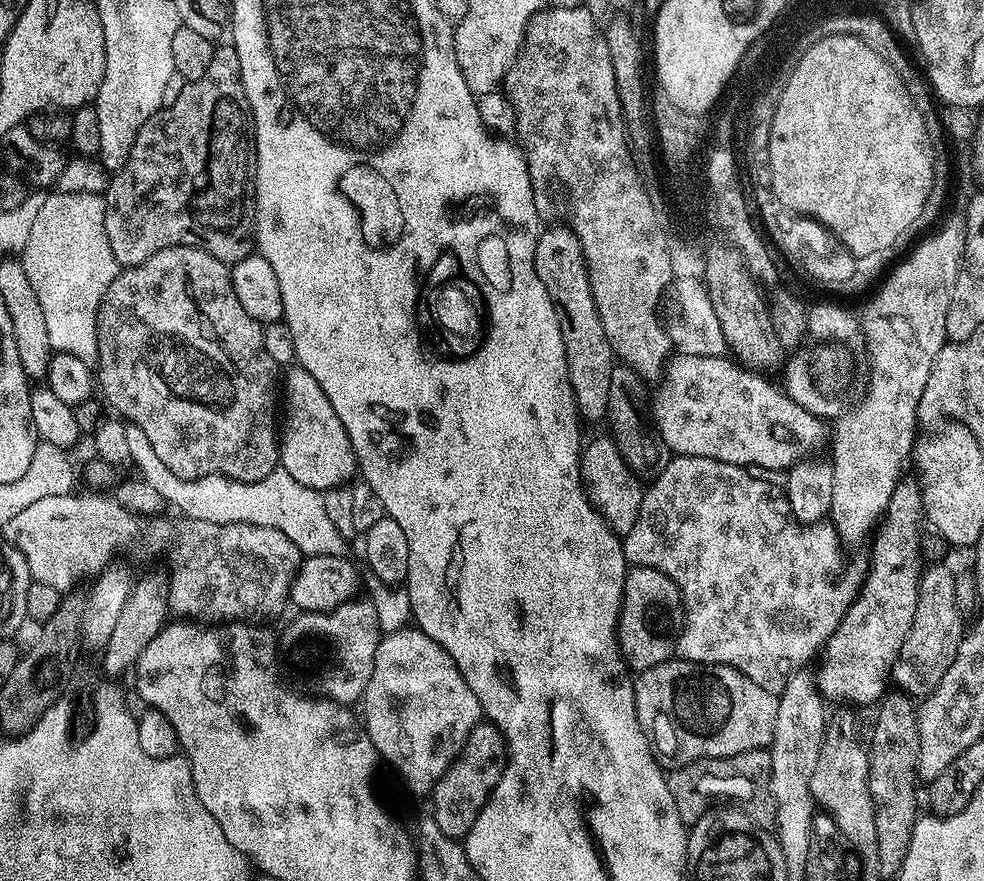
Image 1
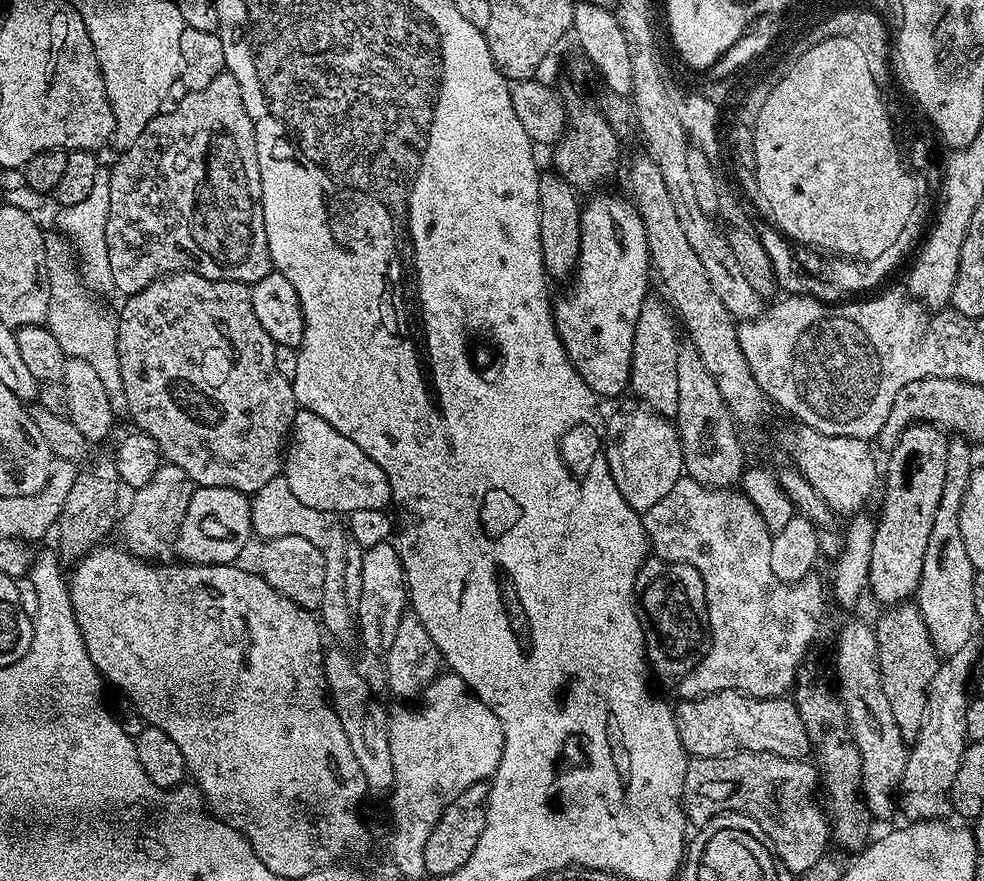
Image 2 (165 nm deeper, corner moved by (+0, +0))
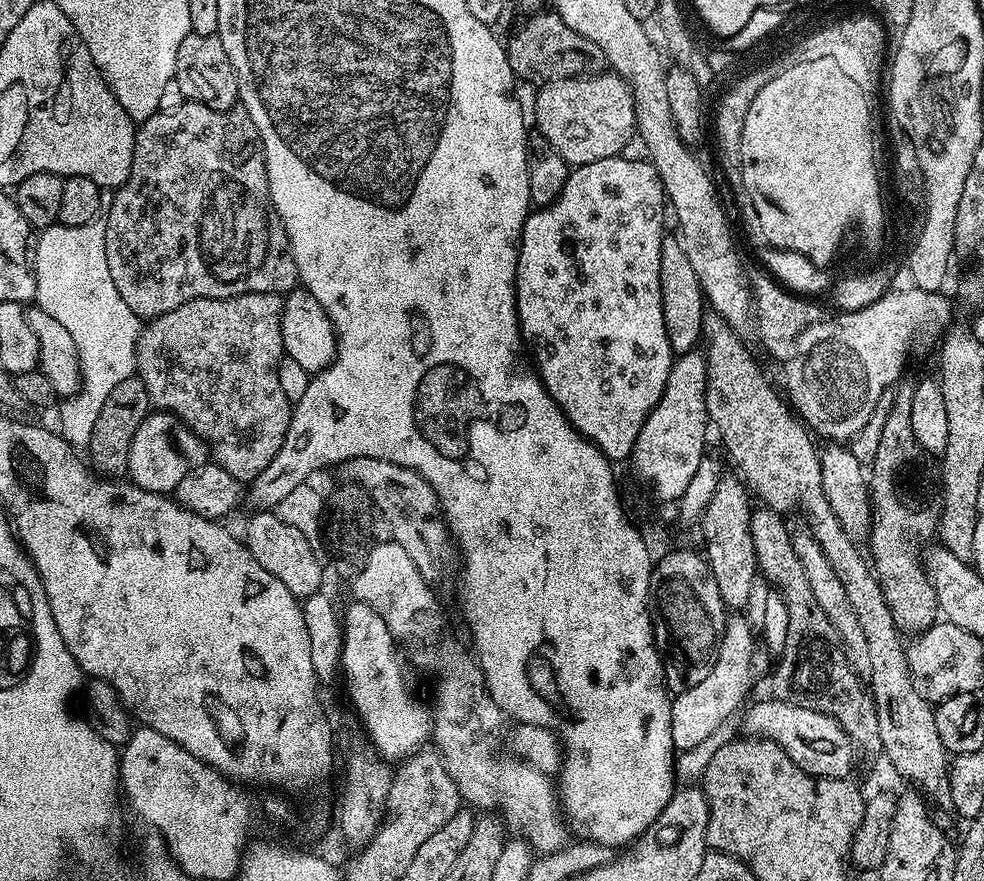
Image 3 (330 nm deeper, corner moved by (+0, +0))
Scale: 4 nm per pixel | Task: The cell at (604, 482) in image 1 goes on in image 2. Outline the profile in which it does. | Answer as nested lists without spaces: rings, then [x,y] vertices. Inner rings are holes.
[[[628,404],[625,408],[618,409],[612,417],[607,417],[604,425],[604,453],[610,474],[614,478],[614,486],[622,490],[622,498],[630,502],[632,509],[641,514],[648,512],[654,502],[666,498],[666,494],[674,490],[674,482],[678,482],[686,472],[680,433],[677,432],[675,423],[671,419],[663,420],[658,413],[651,412],[648,408],[639,408],[636,404]]]

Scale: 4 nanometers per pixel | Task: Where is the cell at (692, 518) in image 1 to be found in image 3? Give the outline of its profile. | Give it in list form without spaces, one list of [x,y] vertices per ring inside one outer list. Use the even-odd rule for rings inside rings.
[[[736,614],[729,619],[728,623],[724,625],[724,636],[720,640],[720,653],[718,654],[718,658],[714,662],[714,670],[710,670],[710,678],[706,678],[702,682],[698,682],[698,686],[690,686],[690,690],[686,690],[685,692],[678,692],[675,693],[671,697],[672,701],[672,746],[673,749],[679,750],[681,753],[688,754],[691,753],[693,750],[699,749],[696,748],[699,744],[704,744],[707,742],[708,739],[711,738],[712,735],[715,734],[716,731],[719,730],[720,727],[723,726],[724,723],[727,722],[728,719],[731,718],[732,715],[735,714],[736,711],[739,713],[741,711],[740,703],[743,702],[744,699],[748,696],[748,691],[752,688],[752,683],[756,680],[756,640],[758,644],[758,636],[752,633],[752,628],[750,625],[747,624],[746,621],[743,620],[743,615]]]

